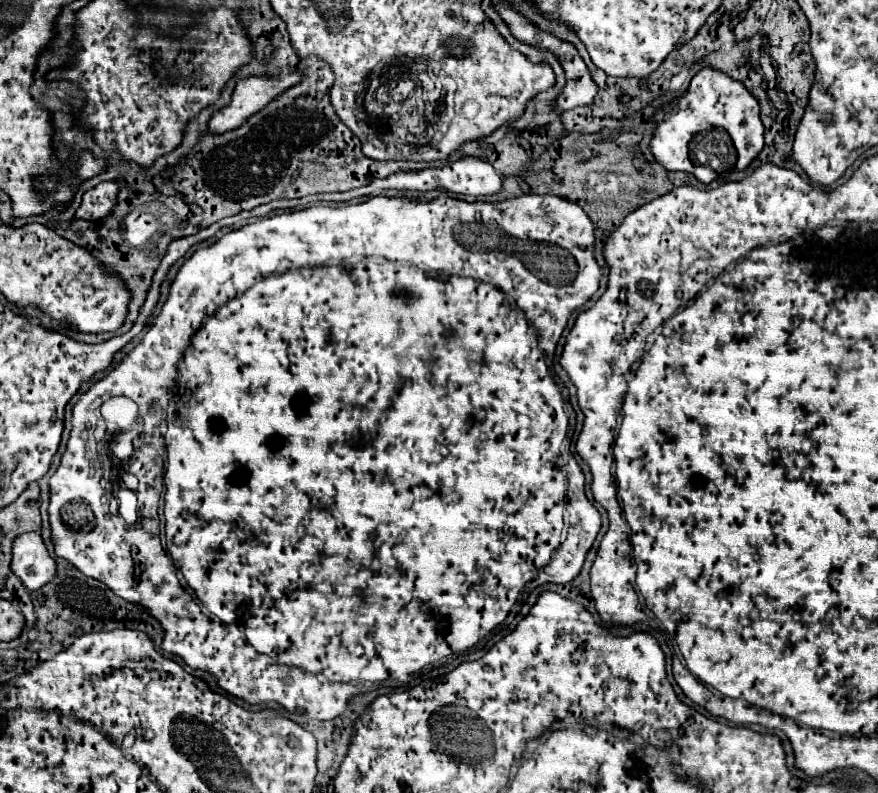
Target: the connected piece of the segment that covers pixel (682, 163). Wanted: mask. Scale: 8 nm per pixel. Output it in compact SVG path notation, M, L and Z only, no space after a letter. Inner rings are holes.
M710 67L694 75L688 91L682 97L678 97L678 111L666 113L666 107L664 107L664 109L658 109L652 119L656 127L652 133L650 151L656 163L668 167L668 171L692 173L702 183L712 183L724 171L732 171L732 169L744 171L764 147L764 125L760 121L758 101L750 95L750 91L742 85L742 81L736 81L730 75Z

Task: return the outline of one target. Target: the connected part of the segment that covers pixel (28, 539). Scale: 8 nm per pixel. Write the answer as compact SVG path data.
M22 533L12 543L12 573L26 585L28 591L36 591L56 575L56 563L48 555L48 549L38 533Z

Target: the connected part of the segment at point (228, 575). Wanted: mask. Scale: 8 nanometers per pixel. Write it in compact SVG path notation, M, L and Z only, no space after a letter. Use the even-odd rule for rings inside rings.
M440 193L440 195L438 195L438 197L434 197L434 199L432 199L432 201L418 201L418 199L414 199L414 197L372 197L372 199L368 199L368 201L364 201L364 203L358 203L358 205L348 205L348 207L324 207L324 205L316 205L316 207L310 207L310 209L304 209L304 211L294 211L294 213L280 213L280 215L274 215L274 217L266 217L266 219L260 219L260 221L254 221L254 223L248 223L248 225L244 225L244 227L240 227L240 229L236 229L236 231L232 231L232 233L228 233L228 235L224 235L224 237L220 237L220 239L218 239L218 241L216 241L216 243L214 243L214 245L210 245L210 247L202 247L202 249L198 249L198 251L194 251L194 255L192 255L192 257L190 257L190 259L186 259L186 261L184 261L184 265L182 265L182 267L180 267L180 271L178 271L178 275L176 275L176 279L174 279L174 281L172 281L172 285L170 285L170 295L168 295L168 299L166 299L166 303L164 303L164 305L162 305L162 311L160 311L160 315L158 315L158 317L156 317L156 319L154 319L154 323L152 323L152 327L150 327L150 329L148 329L148 333L146 333L146 335L144 335L144 337L142 337L142 341L140 341L140 343L138 343L138 345L136 345L136 347L134 347L134 349L132 349L132 351L130 351L130 353L128 353L128 355L126 355L126 357L124 357L124 359L122 359L122 361L120 361L120 363L118 363L118 365L116 365L116 367L114 367L114 369L112 369L112 371L110 371L110 373L108 373L108 375L106 375L106 377L104 377L104 379L100 379L100 381L98 381L98 383L94 383L94 385L92 385L92 387L90 387L90 389L88 389L88 391L86 391L86 393L82 393L82 397L80 397L80 399L78 399L78 403L76 403L76 405L74 405L74 409L72 409L72 431L70 431L70 439L68 439L68 445L66 445L66 451L64 451L64 455L62 455L62 461L60 461L60 465L58 465L58 469L56 469L56 473L54 473L54 475L52 475L52 477L50 477L50 505L48 505L48 515L50 515L50 529L52 529L52 543L54 543L54 553L56 553L56 555L58 555L58 557L62 557L62 559L66 559L66 561L68 561L68 563L72 563L72 565L74 565L74 567L76 567L76 569L80 569L80 571L82 571L82 573L84 573L84 575L90 575L90 577L94 577L94 579L98 579L98 581L102 581L102 583L104 583L104 585L106 585L106 587L108 587L108 589L112 589L112 591L114 591L114 593L116 593L116 595L118 595L118 597L122 597L122 599L126 599L126 601L132 601L132 603L138 603L138 605L142 605L142 607L144 607L144 609L146 609L146 611L148 611L148 613L150 613L150 615L152 615L152 617L154 617L154 619L158 619L158 623L160 623L160 625L162 625L162 629L164 629L164 639L162 639L162 649L164 649L164 651L166 651L166 653L174 653L174 655L178 655L178 657L182 657L182 659L184 659L184 661L186 661L186 665L190 665L190 667L192 667L192 669L202 669L202 671L206 671L206 673L210 673L210 675L214 675L214 679L216 679L216 685L218 685L218 687L220 687L220 689L224 689L224 691L226 691L226 693L230 693L230 695L234 695L234 697L240 697L240 699L242 699L242 701L246 701L246 703L250 703L250 705L260 705L260 703L276 703L276 705L280 705L280 707L282 707L282 709L286 709L286 711L288 711L288 713L302 713L302 715L308 715L308 717L310 717L310 719L318 719L318 721L330 721L330 719L336 719L336 717L338 717L338 715L342 715L342 713L344 713L344 711L346 711L346 705L348 705L348 701L350 701L350 699L352 699L352 697L354 697L354 695L358 695L358 693L365 693L365 692L367 692L367 691L369 691L369 690L370 690L370 688L369 688L369 687L371 687L371 688L373 688L373 684L379 684L379 683L381 683L381 682L383 682L383 681L386 681L386 679L398 679L398 681L404 681L404 679L406 679L406 675L412 675L412 673L416 673L416 671L420 671L420 669L422 669L422 667L426 667L426 665L430 665L430 663L436 663L436 661L440 661L440 659L442 659L442 657L448 657L448 655L452 655L452 653L453 653L453 654L457 654L457 653L460 653L460 652L464 652L464 651L466 651L466 649L476 649L476 648L477 648L477 649L478 649L478 648L479 648L479 647L481 647L481 646L476 646L476 645L477 645L477 644L478 644L478 643L479 643L479 642L480 642L480 641L482 641L482 639L484 639L484 638L482 638L482 637L484 637L484 635L487 635L487 636L486 636L486 637L492 637L492 636L494 636L494 635L491 635L491 634L488 634L488 633L490 633L490 631L492 631L492 629L494 629L494 627L496 627L496 625L499 625L499 626L498 626L498 627L497 627L497 628L496 628L496 629L495 629L495 630L494 630L494 632L495 632L495 634L497 634L497 633L498 633L498 632L499 632L499 631L501 631L501 630L502 630L502 629L505 629L505 628L507 628L507 627L508 627L508 626L509 626L509 625L510 625L510 624L512 624L512 623L513 623L513 622L514 622L514 621L515 621L515 617L516 617L516 616L517 616L517 615L516 615L516 614L514 614L514 613L512 613L512 612L511 612L511 613L510 613L510 609L512 609L512 605L514 605L514 603L516 603L516 599L518 599L518 597L520 597L520 593L523 593L523 594L524 594L524 595L528 595L528 594L529 594L529 593L530 593L530 592L531 592L531 591L532 591L532 590L534 590L534 589L535 589L535 588L537 588L537 587L539 587L539 586L541 586L541 585L544 585L544 583L562 583L562 585L566 585L566 583L570 583L570 581L572 581L572 579L574 579L574 577L576 577L576 575L578 575L578 573L580 573L580 569L582 569L582 565L584 565L584 559L586 559L586 553L588 553L588 551L590 551L590 547L592 547L592 543L594 543L594 539L596 539L596 535L598 535L598 531L600 531L600 513L598 513L598 511L596 511L596 507L594 507L594 505L592 505L592 503L590 503L590 501L588 501L588 499L586 499L586 497L584 497L584 475L582 475L582 470L581 470L581 468L580 468L580 466L579 466L579 464L578 464L578 463L577 463L577 461L576 461L576 459L575 459L575 458L574 458L574 457L572 457L572 455L570 455L570 458L569 458L569 461L568 461L568 463L567 463L567 464L566 464L566 465L565 465L565 466L564 466L564 461L562 461L562 455L560 455L560 445L562 445L562 441L564 441L564 437L566 437L566 431L568 431L568 417L566 417L566 413L564 413L564 399L562 399L562 395L560 395L560 389L558 389L558 385L556 385L556 383L554 383L554 379L552 379L552 375L550 375L550 371L548 371L548 367L546 367L546 363L544 363L544 355L542 355L542 351L544 351L544 353L546 353L546 355L548 355L548 357L554 357L554 349L556 349L556 343L558 343L558 339L560 339L560 335L562 335L562 331L564 331L564 327L566 327L566 323L568 323L568 317L570 317L570 313L572 313L572 311L574 311L574 309L578 309L578 307L582 307L582 305L584 305L584 303L586 303L586 301L588 301L588 299L590 299L590 297L592 297L592 295L594 295L594 293L596 293L596 291L598 291L598 281L600 281L600 275L602 275L602 271L600 271L600 267L598 267L598 263L596 263L596 259L594 259L594 225L592 225L592 221L590 221L590 219L588 219L588 215L586 215L586 213L584 213L584 211L582 211L582 209L580 209L580 207L578 207L578 205L576 205L576 203L572 203L572 201L568 201L568 199L562 199L562 197L558 197L558 195L536 195L536 193L530 193L530 195L522 195L522 197L516 197L516 199L504 199L504 201L496 201L496 203L488 203L488 201L472 201L472 203L468 203L468 201L460 201L460 199L456 199L456 197L450 197L450 195L448 195L448 193ZM482 251L504 251L504 253L506 253L506 255L508 255L508 257L482 257ZM178 361L180 361L180 405L176 405L176 393L174 393L174 395L172 395L172 399L170 399L170 387L172 387L172 383L174 383L174 377L176 377L176 363L178 363ZM114 395L126 395L126 397L130 397L130 399L132 399L132 401L134 401L134 403L136 403L136 405L140 405L140 413L142 413L142 417L144 417L144 425L152 425L152 429L156 429L156 433L160 433L160 431L158 431L158 421L160 421L160 417L162 417L162 413L164 413L164 409L166 409L166 407L168 407L168 411L166 411L166 413L168 413L168 417L166 417L166 425L168 425L168 429L166 429L166 435L164 435L164 441L166 441L166 453L168 453L168 459L166 459L166 473L164 473L164 487L166 487L166 495L164 495L164 519L166 519L166 545L168 545L168 553L170 553L170 557L172 557L172 559L170 559L170 557L168 557L168 553L166 553L166 551L164 551L164 549L162 549L162 551L158 551L158 553L154 553L154 555L144 555L144 557L146 557L146 561L140 561L140 567L138 567L138 575L136 575L136 573L134 573L134 559L132 559L132 545L130 545L130 527L126 527L126 525L118 525L118 519L112 519L112 517L102 517L102 518L99 518L99 519L98 519L98 517L97 517L97 515L96 515L96 525L95 525L95 526L94 526L94 528L93 528L93 529L92 529L92 530L91 530L91 531L89 531L89 532L85 532L85 531L84 531L84 530L77 530L77 531L72 531L72 529L68 529L68 527L66 527L66 525L64 525L64 523L62 523L62 519L60 519L60 509L62 509L62 505L64 505L64 503L70 503L70 501L74 501L74 499L78 499L78 495L82 495L82 497L84 497L84 495L88 495L88 480L101 480L101 477L102 477L102 469L101 469L101 467L100 467L100 461L98 461L98 455L96 455L96 443L92 443L92 441L90 441L90 427L96 427L96 423L98 423L98 419L101 419L101 418L102 418L102 415L101 415L101 412L100 412L100 407L101 407L101 405L102 405L102 403L104 403L104 401L106 401L106 399L110 399L110 397L114 397ZM176 569L180 569L180 573L182 573L182 577L184 577L184 579L186 579L186 585L188 585L188 587L190 587L190 589L192 589L192 591L194 591L194 593L196 593L196 599L198 599L198 601L200 601L200 603L202 603L202 605L204 605L204 607L206 607L206 609L208 609L208 613L212 613L212 615L216 615L216 617L220 617L220 619L216 619L216 617L210 617L210 615L206 615L206 613L204 613L204 611L202 611L202 607L200 607L200 603L198 603L198 601L196 601L196 599L194 599L194 597L190 597L190 595L188 595L188 593L186 593L186 589L182 589L182 585L180 585L180 581L178 581L178 577L176 577Z

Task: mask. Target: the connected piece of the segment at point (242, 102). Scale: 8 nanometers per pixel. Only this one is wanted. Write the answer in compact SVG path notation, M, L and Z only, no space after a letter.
M300 73L292 75L276 75L276 79L268 75L250 75L248 79L240 79L234 87L230 105L212 113L208 121L210 133L226 133L228 129L236 129L248 121L254 113L264 109L270 101L280 97L292 85L298 85L302 79Z

